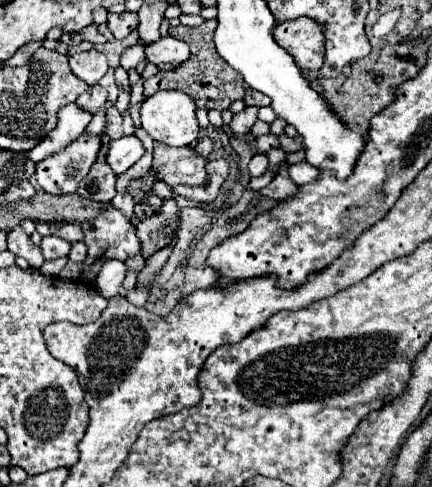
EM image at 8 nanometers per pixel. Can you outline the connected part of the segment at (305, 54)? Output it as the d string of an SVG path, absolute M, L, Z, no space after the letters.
M301 16L275 26L273 32L279 46L283 46L301 70L317 72L325 62L325 30L313 18Z

